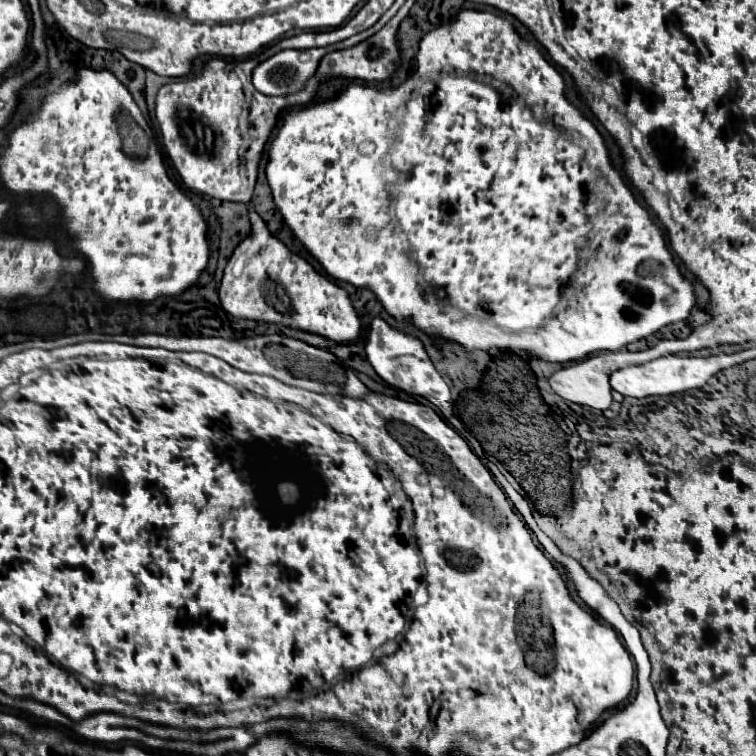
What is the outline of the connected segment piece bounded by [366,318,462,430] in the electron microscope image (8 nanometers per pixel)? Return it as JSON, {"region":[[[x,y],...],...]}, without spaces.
{"region":[[[374,318],[370,324],[370,334],[368,334],[368,342],[366,342],[366,358],[382,380],[386,380],[388,384],[392,384],[412,396],[426,398],[430,404],[434,404],[442,412],[442,416],[454,430],[458,430],[462,426],[462,422],[454,414],[454,408],[450,402],[450,388],[446,386],[442,376],[432,366],[420,340],[390,328],[382,318]]]}

